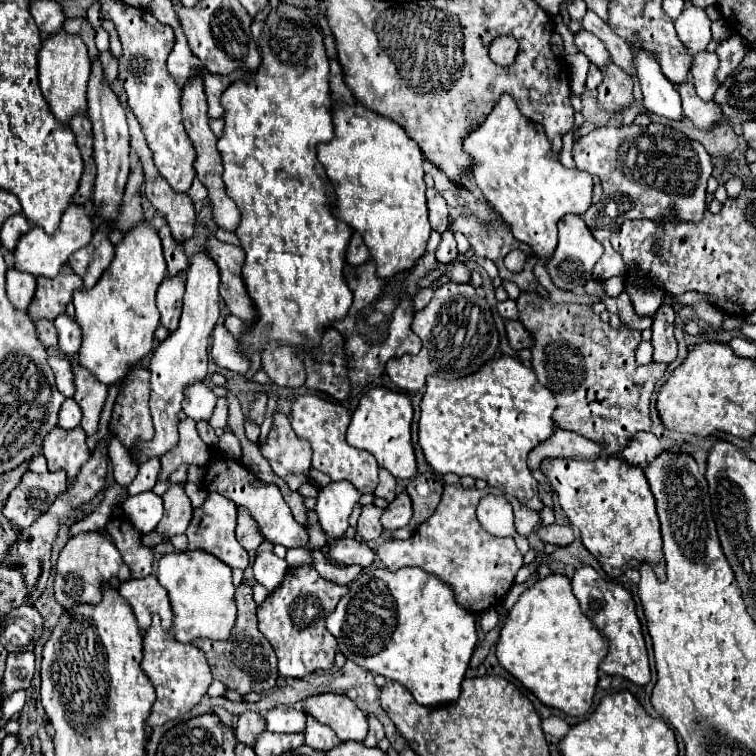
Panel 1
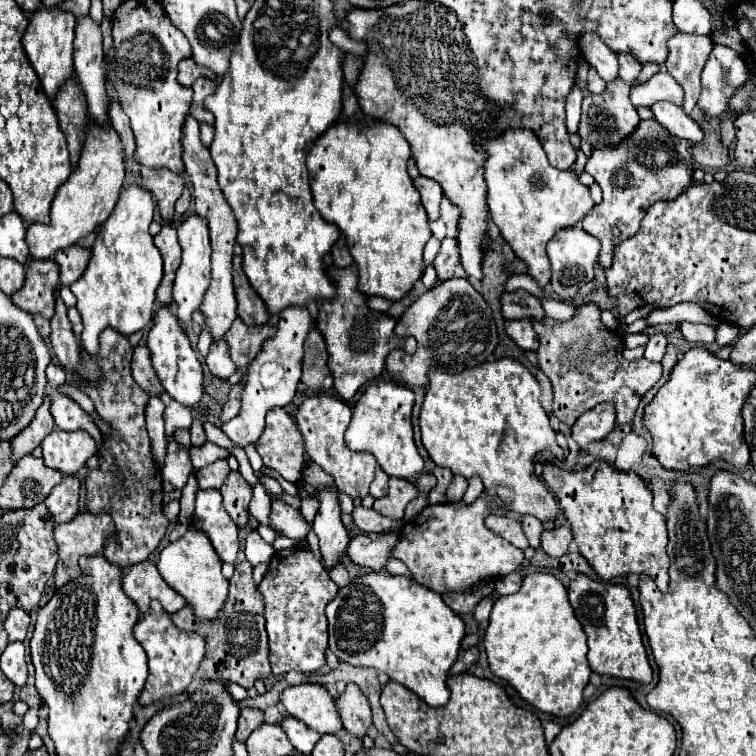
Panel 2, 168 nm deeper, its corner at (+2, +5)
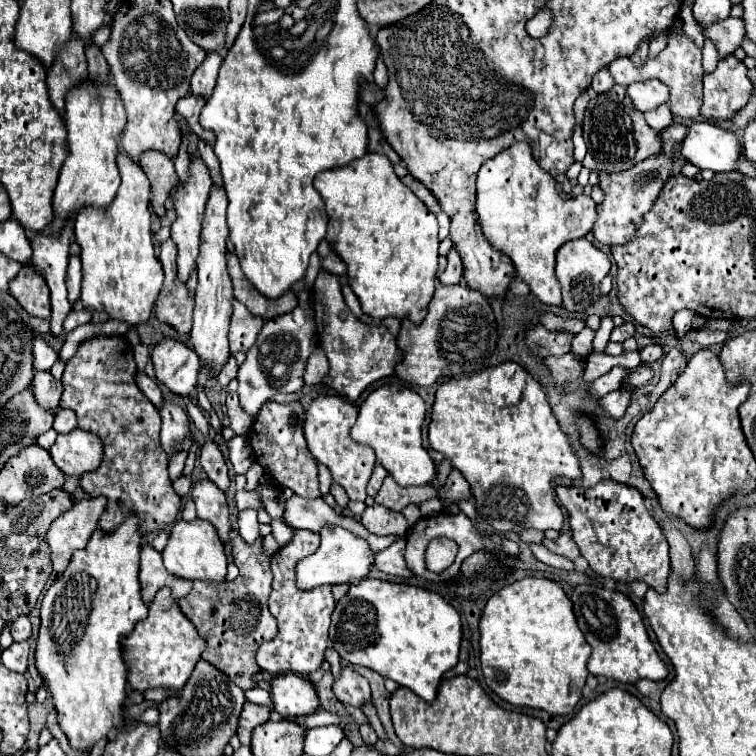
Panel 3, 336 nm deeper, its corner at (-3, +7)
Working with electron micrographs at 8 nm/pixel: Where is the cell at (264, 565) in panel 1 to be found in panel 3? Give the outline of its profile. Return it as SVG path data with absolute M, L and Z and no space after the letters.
M244 509L238 513L238 533L248 543L254 543L260 537L256 509Z

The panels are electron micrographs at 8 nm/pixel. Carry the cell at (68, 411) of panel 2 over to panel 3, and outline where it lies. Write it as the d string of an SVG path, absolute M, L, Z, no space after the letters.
M58 409L52 429L56 433L70 433L76 427L76 415L70 409Z

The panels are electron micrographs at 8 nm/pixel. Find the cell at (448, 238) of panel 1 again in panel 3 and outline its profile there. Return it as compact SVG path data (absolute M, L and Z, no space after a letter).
M450 249L448 267L444 269L444 273L440 273L438 279L442 285L454 285L454 283L462 281L462 261L460 261L460 255L456 253L456 249Z

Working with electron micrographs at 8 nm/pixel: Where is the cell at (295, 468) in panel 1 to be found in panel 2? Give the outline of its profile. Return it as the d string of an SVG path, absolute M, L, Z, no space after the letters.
M273 407L267 413L267 425L255 443L263 465L275 469L283 479L297 483L305 467L303 435L297 423L283 407Z

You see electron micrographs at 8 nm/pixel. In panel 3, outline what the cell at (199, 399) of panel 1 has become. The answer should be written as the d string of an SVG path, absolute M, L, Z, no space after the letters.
M164 337L152 349L156 379L176 395L190 395L200 373L200 357L176 339Z

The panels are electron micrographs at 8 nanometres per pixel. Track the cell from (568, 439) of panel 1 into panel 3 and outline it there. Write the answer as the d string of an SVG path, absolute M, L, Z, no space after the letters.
M628 389L612 391L612 393L604 395L600 403L602 403L602 407L604 407L604 409L614 417L614 419L618 419L618 417L624 415L626 407L630 405L630 391L628 391Z

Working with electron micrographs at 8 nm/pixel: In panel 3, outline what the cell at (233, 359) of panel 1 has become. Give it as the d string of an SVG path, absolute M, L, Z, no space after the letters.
M230 355L230 359L228 359L228 363L222 367L222 371L218 373L218 385L220 387L228 387L228 383L236 377L236 373L238 373L238 363L236 363L236 359Z

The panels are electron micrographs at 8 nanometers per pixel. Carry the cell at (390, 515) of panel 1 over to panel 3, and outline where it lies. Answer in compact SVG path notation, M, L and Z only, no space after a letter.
M390 475L384 479L378 495L374 497L374 501L382 507L388 507L392 511L402 511L406 505L410 503L422 503L428 499L436 497L436 489L432 485L424 485L424 487L400 487Z

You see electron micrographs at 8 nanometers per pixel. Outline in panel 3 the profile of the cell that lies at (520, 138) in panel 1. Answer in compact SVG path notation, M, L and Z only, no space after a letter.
M514 143L480 167L476 179L476 213L488 243L508 255L518 277L544 305L560 305L560 285L554 275L556 251L572 239L592 231L596 203L588 195L564 199L556 191L556 181L534 161L528 143Z

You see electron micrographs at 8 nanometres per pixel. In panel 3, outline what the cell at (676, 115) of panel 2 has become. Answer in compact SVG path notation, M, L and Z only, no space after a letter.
M694 123L690 125L686 139L680 143L678 153L682 155L682 159L696 165L698 169L710 169L714 173L728 173L728 171L738 169L740 141L732 131L726 131L714 123Z

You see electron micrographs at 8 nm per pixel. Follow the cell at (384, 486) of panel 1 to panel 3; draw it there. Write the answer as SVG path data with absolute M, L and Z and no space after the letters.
M378 463L378 465L374 467L374 473L372 473L372 477L370 477L370 481L368 481L368 489L366 489L366 493L368 493L370 497L374 497L374 493L378 493L378 489L380 489L380 485L382 485L382 481L384 481L386 475L388 475L386 469Z

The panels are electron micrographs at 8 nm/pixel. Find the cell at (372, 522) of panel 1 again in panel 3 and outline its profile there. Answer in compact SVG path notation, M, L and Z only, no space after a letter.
M382 505L366 507L362 513L362 525L376 535L406 535L408 523L402 517L402 513L386 509Z

